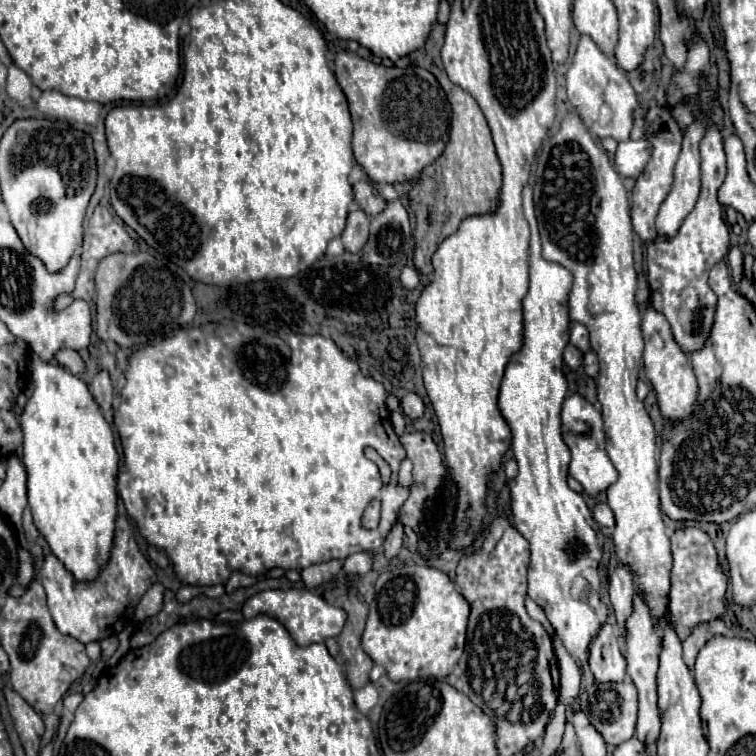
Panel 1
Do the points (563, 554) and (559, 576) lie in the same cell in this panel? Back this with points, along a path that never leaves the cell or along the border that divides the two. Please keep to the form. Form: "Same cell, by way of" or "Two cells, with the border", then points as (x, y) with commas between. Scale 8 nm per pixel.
Same cell, by way of (559, 565)

